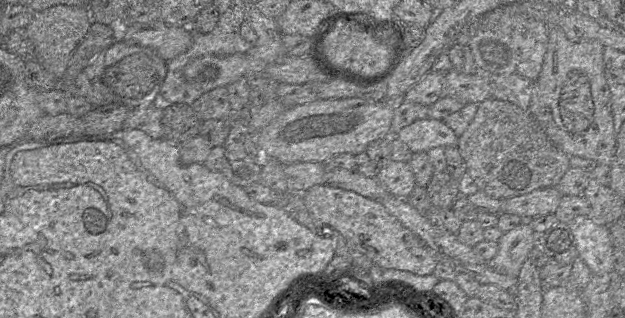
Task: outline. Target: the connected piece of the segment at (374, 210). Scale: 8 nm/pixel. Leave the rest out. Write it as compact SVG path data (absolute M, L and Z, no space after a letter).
M329 184L315 185L303 193L303 201L312 218L318 223L336 230L347 242L348 249L358 255L364 255L381 268L409 271L413 274L432 275L438 257L414 233L405 228L382 205L381 201L361 196L353 191L344 190Z

